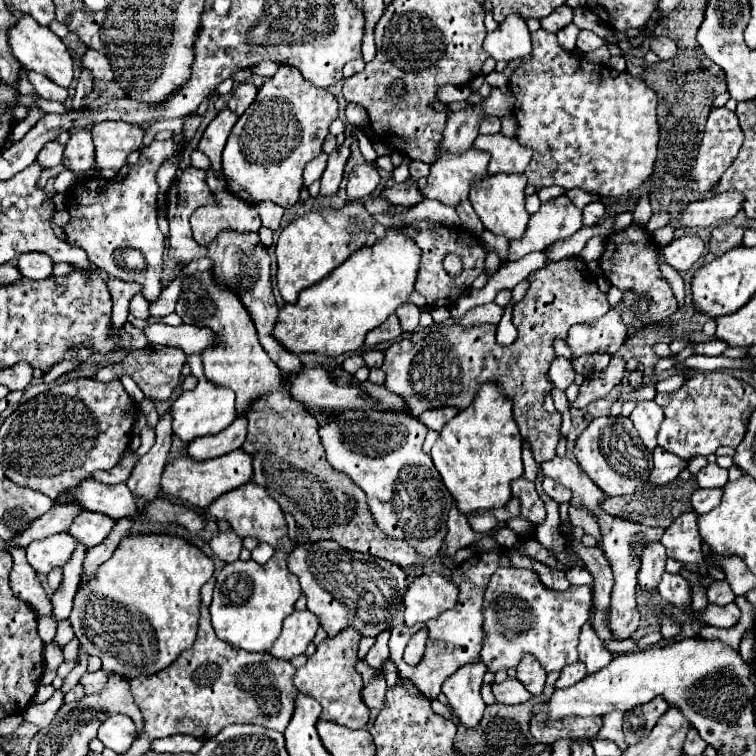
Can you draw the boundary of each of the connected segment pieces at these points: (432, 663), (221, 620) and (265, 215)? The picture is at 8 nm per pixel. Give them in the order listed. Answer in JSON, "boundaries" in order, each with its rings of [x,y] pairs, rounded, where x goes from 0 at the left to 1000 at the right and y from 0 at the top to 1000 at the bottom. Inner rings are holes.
{"boundaries":[[[[630,729],[622,739],[616,739],[614,745],[608,745],[601,755],[598,755],[598,769],[608,776],[608,795],[601,806],[587,808],[585,813],[579,813],[577,819],[569,819],[566,824],[553,824],[545,829],[524,827],[519,829],[519,843],[516,843],[516,869],[521,872],[521,877],[526,880],[529,888],[540,888],[540,898],[566,922],[577,925],[577,919],[585,911],[587,898],[593,898],[598,890],[603,890],[611,880],[616,877],[630,877],[635,874],[635,858],[640,851],[640,813],[638,813],[638,795],[640,795],[640,782],[643,774],[651,763],[651,758],[659,750],[675,750],[677,742],[672,739],[672,734],[667,729]],[[556,829],[566,829],[569,835],[569,851],[563,856],[561,872],[556,880],[542,882],[534,877],[532,864],[534,856],[540,851],[540,845],[556,832]]],[[[378,708],[365,718],[365,729],[352,747],[315,739],[291,755],[278,798],[280,829],[291,845],[323,861],[354,861],[360,856],[370,840],[376,816],[389,808],[389,798],[399,787],[392,761],[386,761],[378,747],[386,726],[389,718]]],[[[352,266],[352,269],[339,271],[339,279],[344,282],[349,300],[354,300],[360,306],[368,306],[370,303],[370,292],[373,292],[373,284],[376,284],[376,276],[370,271]]]]}

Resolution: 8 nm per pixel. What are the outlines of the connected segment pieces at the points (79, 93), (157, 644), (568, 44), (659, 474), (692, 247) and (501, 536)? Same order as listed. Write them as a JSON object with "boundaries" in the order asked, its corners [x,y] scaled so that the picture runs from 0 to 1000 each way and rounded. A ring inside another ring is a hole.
{"boundaries":[[[[108,91],[108,99],[106,99],[103,115],[101,115],[101,126],[98,126],[98,144],[103,144],[106,136],[119,126],[119,120],[122,120],[122,107],[124,107],[122,97],[119,97],[116,91]]],[[[196,705],[196,708],[167,708],[156,726],[151,729],[151,734],[135,745],[127,755],[127,763],[122,763],[111,776],[103,779],[101,784],[101,792],[98,792],[98,803],[95,803],[95,813],[93,813],[93,824],[95,824],[95,832],[98,832],[98,840],[101,845],[106,848],[108,853],[108,861],[116,864],[116,866],[130,866],[135,872],[135,885],[143,888],[143,890],[156,890],[156,893],[167,893],[172,898],[177,898],[180,893],[198,893],[198,890],[209,890],[212,885],[222,882],[228,877],[228,872],[233,872],[243,858],[251,858],[257,845],[259,845],[259,827],[262,827],[262,816],[265,816],[265,776],[280,763],[283,758],[283,739],[270,734],[259,721],[249,718],[246,713],[241,710],[233,710],[233,708],[220,708],[220,705]],[[124,795],[143,795],[148,800],[159,800],[159,803],[130,803]]],[[[759,30],[749,33],[746,38],[741,38],[741,41],[735,44],[735,46],[738,46],[738,57],[741,57],[741,62],[749,65],[749,67],[757,67],[759,60],[762,60],[765,44],[767,44],[767,38],[765,38]]],[[[868,591],[862,599],[865,620],[860,626],[860,636],[865,642],[881,642],[889,639],[899,623],[907,620],[907,610],[899,607],[897,602],[889,602],[878,597],[876,591]]],[[[905,311],[878,327],[878,345],[894,358],[910,358],[929,337],[931,319],[923,311]]],[[[661,697],[659,702],[653,702],[653,705],[651,705],[651,710],[659,716],[659,721],[661,721],[661,724],[672,724],[672,726],[675,726],[675,724],[680,724],[680,718],[685,718],[685,716],[688,716],[688,713],[685,713],[685,708],[683,708],[675,697]]]]}

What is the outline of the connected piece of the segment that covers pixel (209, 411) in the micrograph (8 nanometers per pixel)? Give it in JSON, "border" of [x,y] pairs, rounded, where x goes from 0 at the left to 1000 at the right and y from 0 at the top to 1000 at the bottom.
{"border":[[[265,470],[247,474],[253,492],[262,501],[259,515],[243,517],[228,536],[228,552],[230,552],[230,575],[235,575],[241,583],[254,583],[257,578],[267,575],[286,575],[294,567],[299,567],[312,554],[312,522],[310,517],[302,517],[302,512],[286,512],[283,507],[275,507],[270,499],[269,483]]]}

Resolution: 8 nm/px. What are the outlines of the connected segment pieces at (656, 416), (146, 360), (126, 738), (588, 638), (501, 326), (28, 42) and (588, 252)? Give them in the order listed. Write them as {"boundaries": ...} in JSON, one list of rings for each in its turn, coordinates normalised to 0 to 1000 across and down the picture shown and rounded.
{"boundaries":[[[[847,530],[841,536],[841,541],[833,549],[849,586],[854,589],[857,597],[862,597],[870,586],[868,586],[868,575],[870,575],[870,565],[876,560],[876,541],[868,536],[868,530]]],[[[190,459],[190,462],[183,462],[183,464],[172,464],[159,480],[153,483],[143,483],[143,485],[135,485],[130,488],[122,501],[127,504],[151,504],[156,501],[161,493],[172,496],[183,512],[188,515],[188,520],[193,525],[198,525],[201,530],[212,533],[212,530],[222,530],[230,520],[230,515],[238,509],[238,496],[241,496],[241,485],[246,480],[246,470],[233,462],[233,459]]],[[[148,946],[130,964],[130,978],[138,983],[138,988],[148,991],[156,999],[172,991],[180,972],[183,970],[180,970],[177,954],[167,946]]],[[[780,821],[772,827],[772,832],[767,837],[765,864],[767,864],[767,874],[778,885],[778,893],[794,888],[796,882],[802,882],[812,869],[804,858],[799,858],[799,851],[791,845],[788,835],[780,829]]],[[[672,401],[672,403],[667,406],[667,417],[664,417],[661,427],[659,427],[656,448],[659,448],[661,456],[677,456],[677,454],[683,451],[683,446],[685,446],[685,438],[683,438],[683,433],[677,430],[677,406],[680,406],[680,401]]],[[[34,20],[32,25],[24,28],[21,36],[13,38],[11,57],[13,57],[16,73],[29,83],[32,91],[56,97],[63,104],[69,104],[71,110],[77,110],[79,115],[93,115],[93,110],[98,104],[98,81],[95,81],[95,73],[90,70],[90,65],[82,57],[82,52],[74,49],[63,36],[56,36],[40,20]]],[[[784,312],[767,333],[766,340],[775,345],[791,344],[796,339],[800,329],[800,315],[795,312]]]]}

